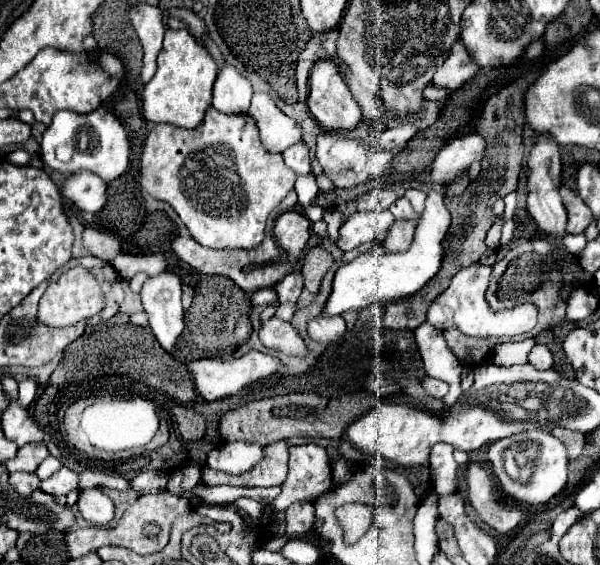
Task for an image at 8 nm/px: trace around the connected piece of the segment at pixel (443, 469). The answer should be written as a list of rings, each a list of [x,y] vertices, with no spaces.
[[[436,443],[432,447],[430,477],[432,477],[434,491],[438,495],[456,491],[456,469],[458,469],[458,463],[454,461],[452,445],[450,443]]]

